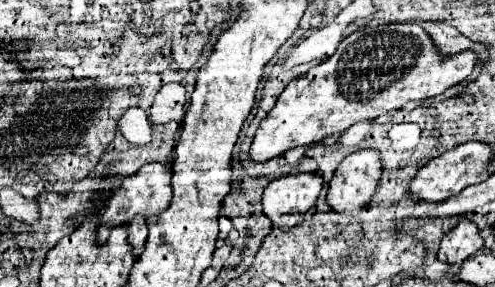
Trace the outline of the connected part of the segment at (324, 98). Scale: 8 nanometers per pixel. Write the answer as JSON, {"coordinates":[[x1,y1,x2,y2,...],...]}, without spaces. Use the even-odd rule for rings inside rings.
{"coordinates":[[367,24,347,36,333,56,285,86,277,104,255,132,251,158,265,162,295,146,341,134,361,120,375,120,381,114,399,110,411,100,443,94,447,88,463,82,475,64,477,54,473,50,463,50,455,56,441,54,419,24]]}

